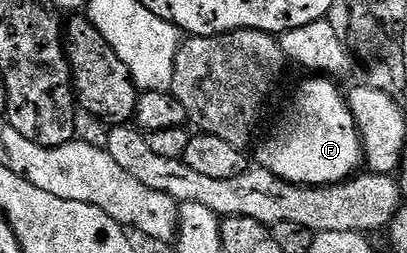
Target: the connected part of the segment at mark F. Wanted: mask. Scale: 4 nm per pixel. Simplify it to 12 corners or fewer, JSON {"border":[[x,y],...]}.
{"border":[[322,75],[259,147],[293,185],[339,185],[362,141],[347,98]]}

